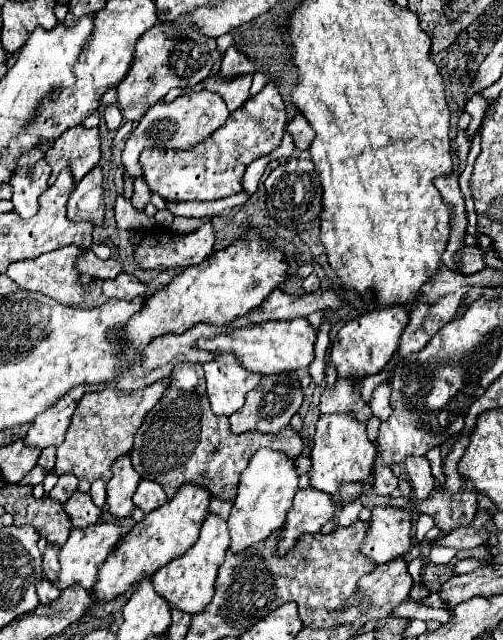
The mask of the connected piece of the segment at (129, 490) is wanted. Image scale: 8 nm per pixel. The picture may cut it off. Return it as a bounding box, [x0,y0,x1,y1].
[106,454,140,518]

